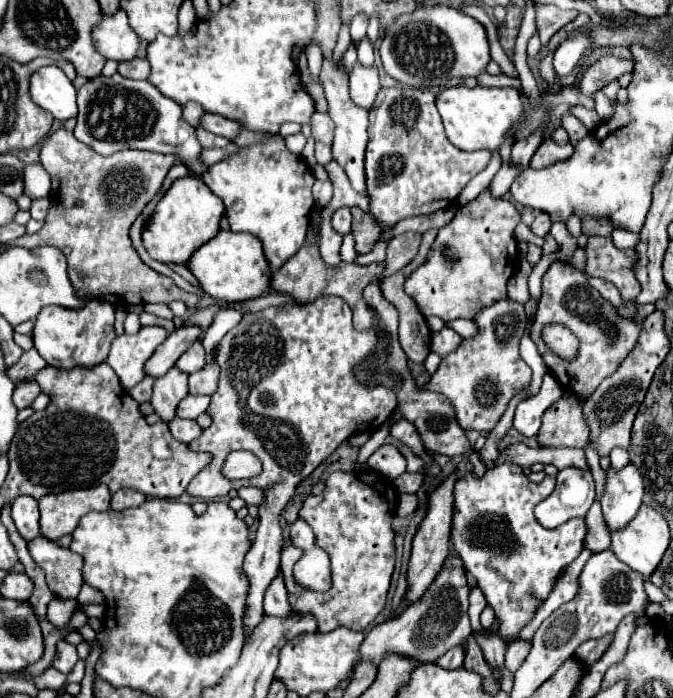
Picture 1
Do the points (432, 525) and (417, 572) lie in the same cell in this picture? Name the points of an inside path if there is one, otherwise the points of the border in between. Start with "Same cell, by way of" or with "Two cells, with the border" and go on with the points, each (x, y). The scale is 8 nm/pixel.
Same cell, by way of (419, 547)

